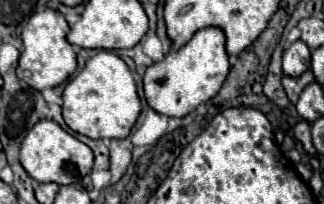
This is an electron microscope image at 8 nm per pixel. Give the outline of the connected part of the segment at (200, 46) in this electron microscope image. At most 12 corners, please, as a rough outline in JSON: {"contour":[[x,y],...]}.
{"contour":[[203,28],[143,76],[145,100],[183,118],[219,92],[225,36]]}

